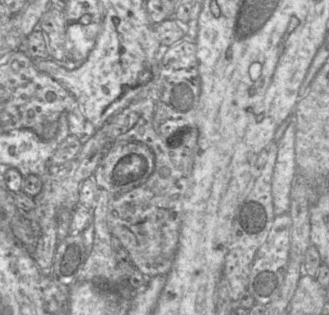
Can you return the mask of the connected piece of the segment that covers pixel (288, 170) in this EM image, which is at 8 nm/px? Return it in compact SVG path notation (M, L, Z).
M291 122L277 142L277 157L271 188L274 215L288 213L290 208L290 191L296 174L295 124Z

